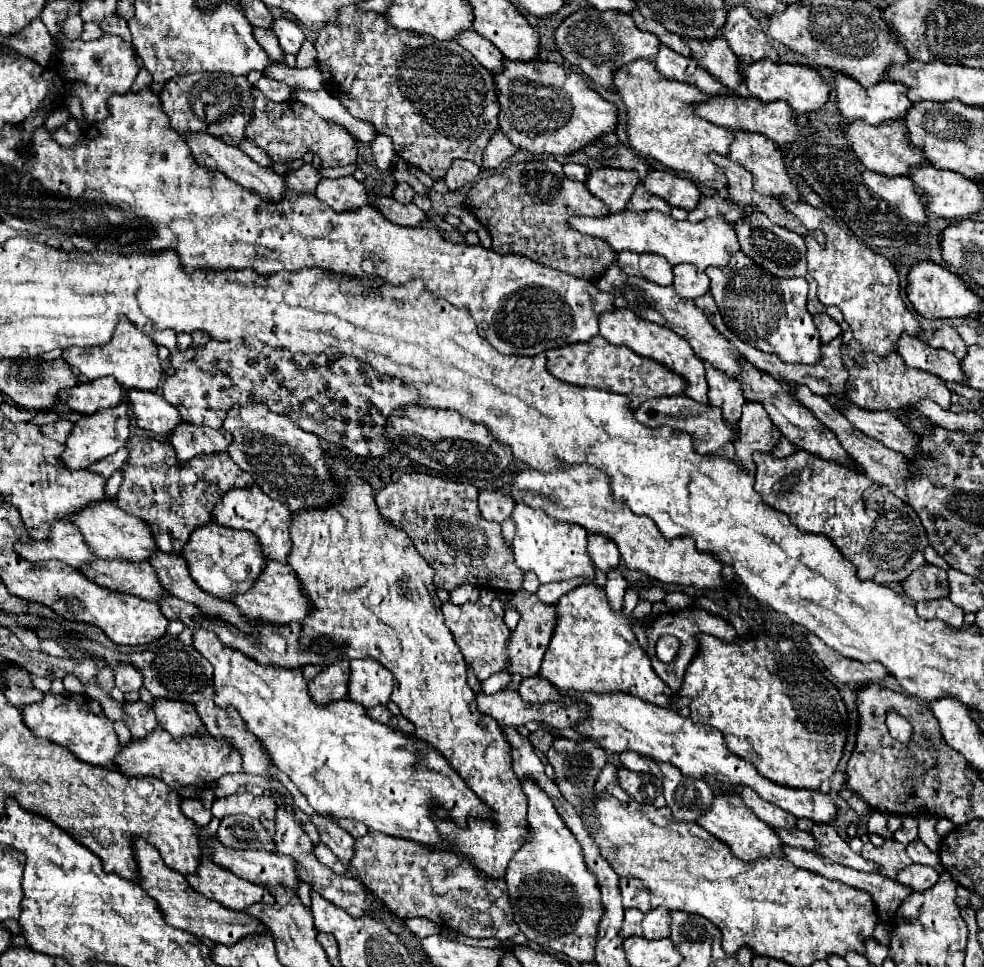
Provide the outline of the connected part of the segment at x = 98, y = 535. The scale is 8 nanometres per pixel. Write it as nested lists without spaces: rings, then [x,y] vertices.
[[[101,501],[87,505],[79,513],[71,515],[71,523],[75,523],[89,545],[89,549],[101,557],[101,559],[119,559],[119,561],[147,561],[157,547],[153,545],[153,533],[149,533],[149,527],[143,521],[137,521],[137,517],[127,515],[125,511],[117,509],[115,503]]]

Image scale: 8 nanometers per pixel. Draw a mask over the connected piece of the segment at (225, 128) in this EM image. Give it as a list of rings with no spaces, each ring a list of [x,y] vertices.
[[[193,73],[183,77],[173,77],[173,81],[165,83],[161,101],[163,111],[169,115],[173,129],[177,129],[179,135],[185,135],[189,131],[207,131],[219,139],[223,139],[227,145],[237,145],[243,141],[243,129],[251,115],[251,95],[249,95],[251,83],[247,77],[233,77],[233,75],[221,75],[221,73]]]

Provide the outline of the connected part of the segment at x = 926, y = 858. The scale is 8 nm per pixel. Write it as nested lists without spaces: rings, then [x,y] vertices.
[[[913,841],[907,845],[907,855],[911,857],[913,863],[919,863],[919,865],[929,865],[933,867],[937,873],[941,873],[941,859],[937,853],[933,853],[923,841]]]

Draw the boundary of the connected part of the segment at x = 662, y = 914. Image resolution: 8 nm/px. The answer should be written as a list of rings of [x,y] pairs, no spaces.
[[[651,909],[643,917],[643,937],[645,939],[663,939],[669,937],[669,909]]]

